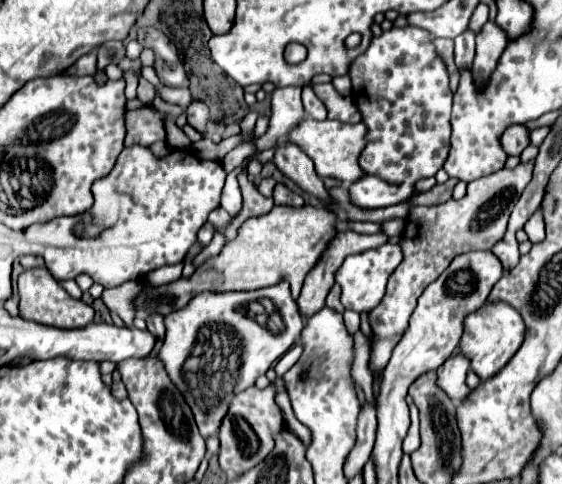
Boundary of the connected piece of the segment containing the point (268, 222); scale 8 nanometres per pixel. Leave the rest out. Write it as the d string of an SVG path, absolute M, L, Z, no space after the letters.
M312 203L308 205L302 205L302 207L288 207L288 205L282 205L282 207L274 207L270 213L266 215L260 215L260 217L252 217L248 219L240 231L238 231L238 237L234 241L228 241L224 245L224 249L220 251L220 255L208 259L202 267L198 267L194 271L192 277L188 279L178 279L174 283L168 283L168 285L162 285L162 287L156 287L156 289L148 289L148 291L142 291L140 297L136 299L136 307L138 309L144 309L148 313L162 313L162 315L168 315L170 311L176 311L176 309L182 309L188 305L188 301L192 297L196 297L198 293L202 291L252 291L252 289L262 289L262 287L270 287L270 285L276 285L280 281L288 281L290 283L290 289L292 289L292 297L298 299L302 289L302 283L306 279L306 275L314 269L314 265L322 259L322 253L328 249L328 245L332 243L332 239L336 237L336 213L328 211L326 207L316 207Z

